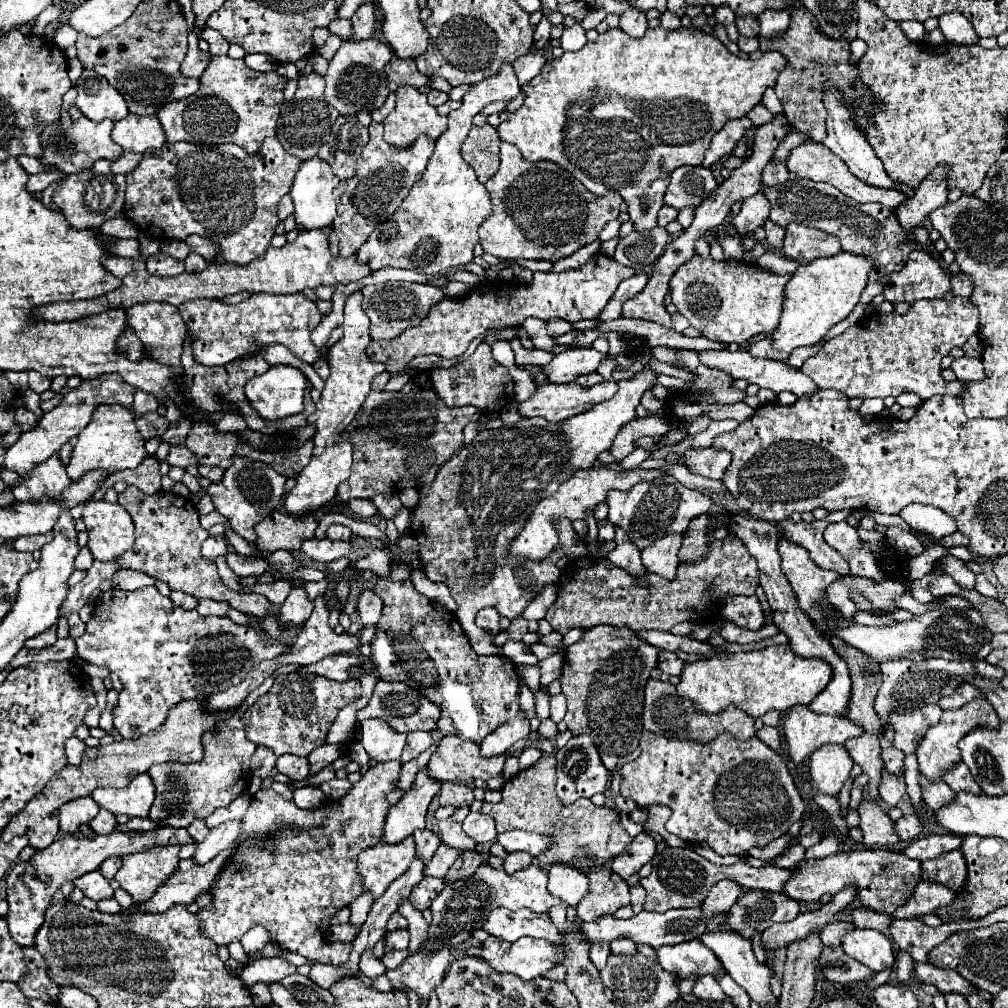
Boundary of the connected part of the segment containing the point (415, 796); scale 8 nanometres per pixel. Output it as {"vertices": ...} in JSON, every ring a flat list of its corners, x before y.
{"vertices":[[423,768,415,778,413,788,405,792,403,800,389,808,383,842,399,844,403,838,411,836,415,830,425,828,427,808,439,790,441,790,441,784,431,780,427,776,427,770]]}

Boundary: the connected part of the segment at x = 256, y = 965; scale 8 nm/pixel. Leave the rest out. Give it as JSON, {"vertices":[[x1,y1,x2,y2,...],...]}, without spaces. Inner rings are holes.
{"vertices":[[259,958,259,960,249,962,239,974,239,978,243,980,243,984,247,984,247,988,251,988,257,982,265,982,265,984,279,982,285,976,295,974,295,972,297,968,283,958]]}

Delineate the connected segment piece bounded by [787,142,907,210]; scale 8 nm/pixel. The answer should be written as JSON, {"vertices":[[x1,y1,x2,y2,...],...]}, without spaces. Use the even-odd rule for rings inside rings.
{"vertices":[[807,142,807,144,797,146,787,160,787,168,791,172,795,172,799,178,809,178,815,182,827,182,857,202,879,202,889,210,895,210,899,204,907,202,907,196,901,190,895,190,895,188,883,190,883,188,873,188,869,184,863,184,863,180,859,180,857,176,851,176,849,168,843,166,843,160,837,160,837,156,829,148,825,148,823,144,817,144,817,142]]}

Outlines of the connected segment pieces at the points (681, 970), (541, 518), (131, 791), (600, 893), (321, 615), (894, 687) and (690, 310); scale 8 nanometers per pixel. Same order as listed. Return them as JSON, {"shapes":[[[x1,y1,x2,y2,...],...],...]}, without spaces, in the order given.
{"shapes":[[[691,940,679,946,675,944,675,946,657,948,657,956,661,968,679,976,681,980,689,976,701,978,705,974,717,978,719,974,725,972,721,960,701,940]],[[595,464,593,468,585,468,585,470,577,470,577,474,573,474,567,482,563,482,559,486,559,490,541,500,535,510,531,512,531,516,525,520,519,536,515,536,509,544,509,556,521,556,521,558,529,558,529,560,545,560,547,556,551,556,559,544,559,532,555,528,555,520,567,518,571,522,575,520,587,520,587,514,593,512,593,508,597,504,607,502,607,492,609,490,631,490,637,482,641,480,653,480,663,476,663,470,643,470,643,468,633,468,633,470,617,470,615,464]],[[139,774,131,780,131,784,123,790,113,788,99,788,91,794,91,798,101,806,107,808,111,814,125,814,129,818,139,816,147,818,149,808,155,798,155,786,147,774]],[[607,866,589,872,589,892,577,906,581,920,597,920,603,912,615,912,629,904,629,884]],[[318,596,315,600,313,614,299,630,299,636,295,644,291,646,289,654,285,656,287,664,315,664,323,656,331,654,353,654,359,650,359,636,355,634,335,634,328,624,329,612,326,608,324,596]],[[891,660,881,664,881,676,883,684,879,688,879,694,875,698,875,712,879,714,883,722,883,736,893,738,893,726,889,720,891,712,913,712,915,708,921,708,923,704,939,704,943,696,951,696,955,688,963,682,965,674,977,674,975,664,971,660,921,660,921,662,911,662,911,660]],[[695,256,673,274,671,302,705,338,725,344,743,344,757,334,775,330,781,316,783,288,789,278,789,274,777,276,741,260,715,262]]]}

